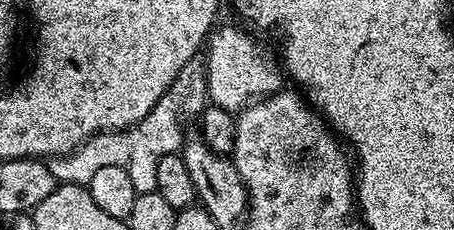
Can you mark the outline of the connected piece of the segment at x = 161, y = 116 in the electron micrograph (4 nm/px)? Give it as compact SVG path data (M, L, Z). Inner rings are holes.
M197 55L190 59L186 67L180 69L180 76L168 88L163 99L156 104L138 124L128 129L115 129L113 133L96 133L72 153L63 157L54 157L47 162L57 182L61 185L83 185L85 187L94 179L94 175L102 167L122 167L126 175L130 175L130 183L134 183L137 193L156 192L158 179L158 159L162 155L180 153L186 140L184 121L180 112L199 115L208 101L208 84L204 78L205 58Z

